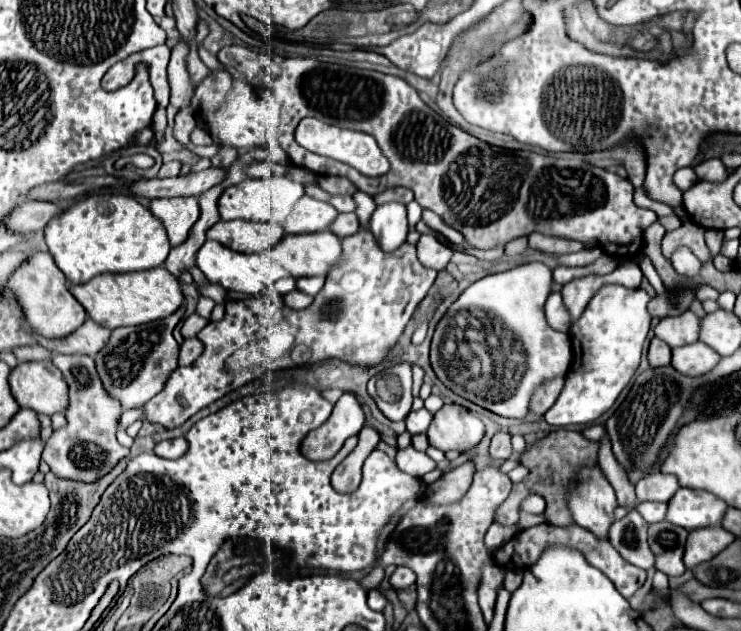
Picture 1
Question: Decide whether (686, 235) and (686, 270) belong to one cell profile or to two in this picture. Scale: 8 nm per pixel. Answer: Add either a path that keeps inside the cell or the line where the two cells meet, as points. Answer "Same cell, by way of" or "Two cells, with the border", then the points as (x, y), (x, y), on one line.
Two cells, with the border (670, 259), (676, 249), (687, 247), (693, 251), (693, 254), (702, 263)

